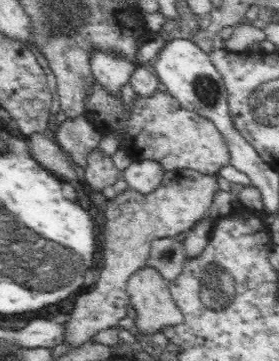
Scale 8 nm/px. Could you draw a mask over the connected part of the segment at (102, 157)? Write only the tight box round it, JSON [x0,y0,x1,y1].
[84,147,121,192]

